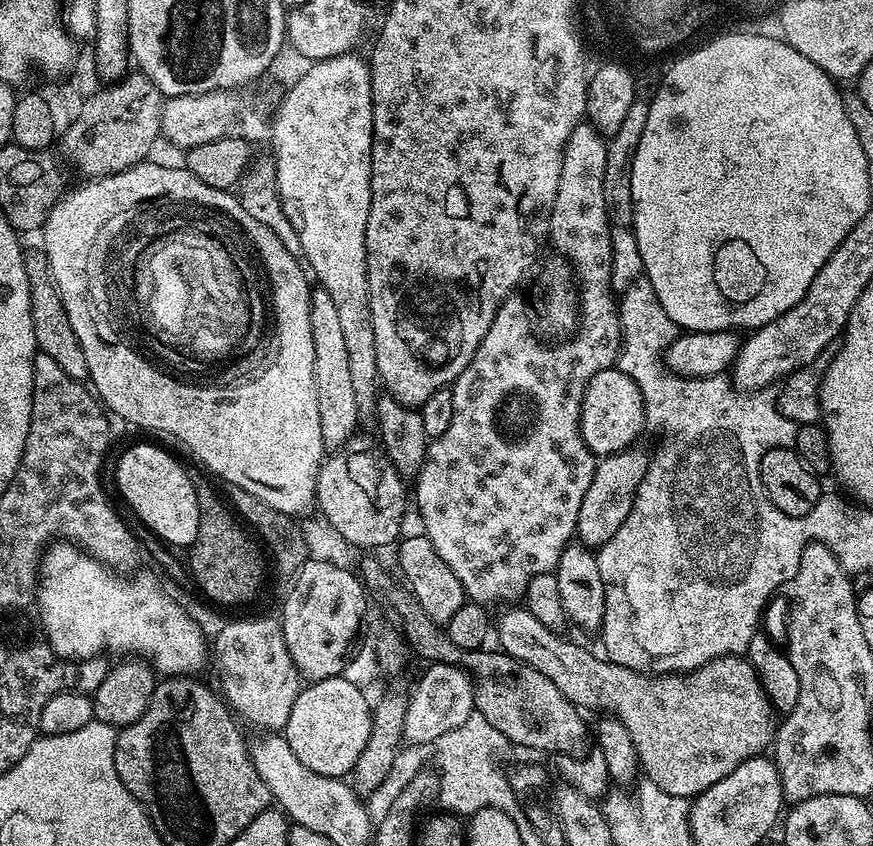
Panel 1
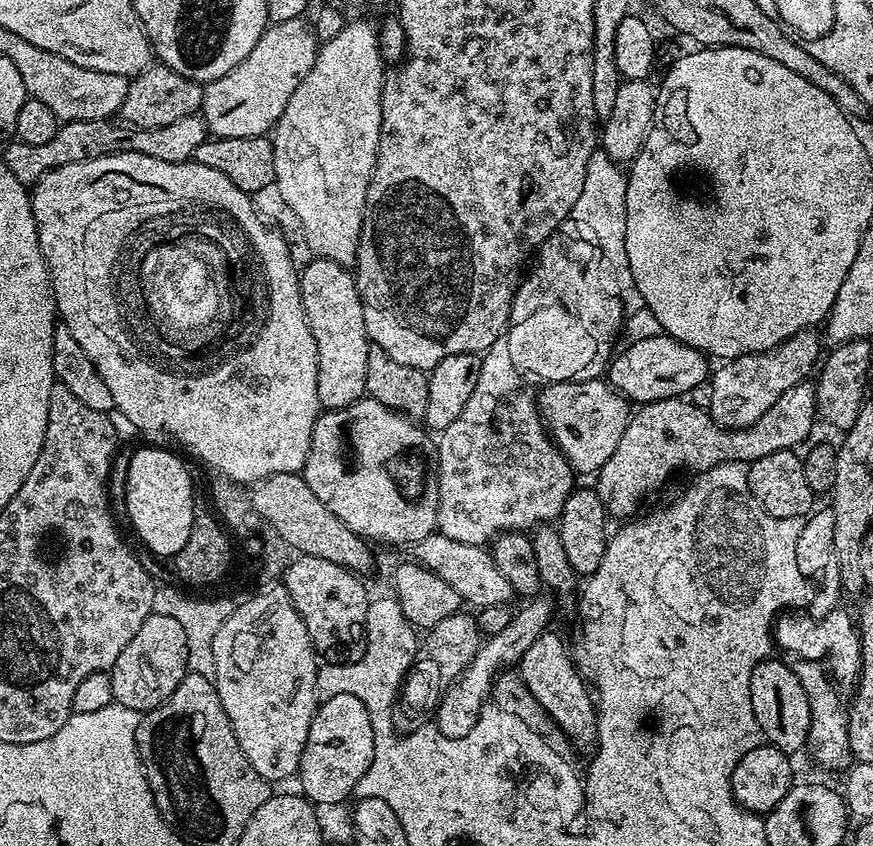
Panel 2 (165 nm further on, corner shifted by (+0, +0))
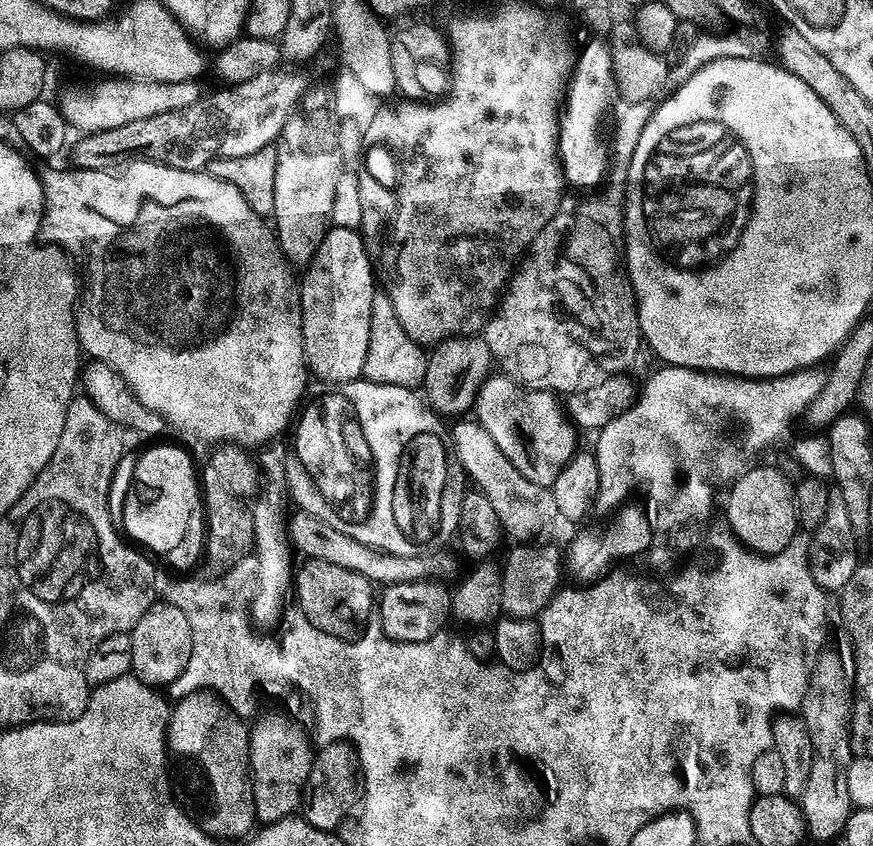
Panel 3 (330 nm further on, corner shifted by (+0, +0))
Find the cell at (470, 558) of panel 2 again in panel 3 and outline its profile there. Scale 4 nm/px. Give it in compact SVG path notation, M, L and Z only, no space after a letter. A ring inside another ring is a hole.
M297 511L288 521L288 533L291 535L293 549L299 555L301 552L301 557L334 562L334 566L354 570L354 574L362 574L376 586L444 578L440 576L452 576L456 572L456 560L448 550L433 552L427 556L403 556L379 552L376 548L366 546L366 542L358 542L358 538L350 538L350 534L342 534L342 530L334 530L330 522L322 522L322 518L311 516L309 512Z

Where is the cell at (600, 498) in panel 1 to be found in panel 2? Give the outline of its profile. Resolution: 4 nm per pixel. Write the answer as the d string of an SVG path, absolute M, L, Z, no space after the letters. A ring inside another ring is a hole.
M811 379L786 390L786 394L782 394L782 398L778 398L778 402L774 402L774 406L748 428L724 428L712 421L711 412L690 401L677 398L641 404L629 415L628 425L614 454L606 458L594 476L594 487L609 517L635 517L636 507L651 492L658 491L679 468L707 470L728 460L751 462L766 458L766 454L778 454L778 450L790 452L799 449L799 444L818 424L816 385Z

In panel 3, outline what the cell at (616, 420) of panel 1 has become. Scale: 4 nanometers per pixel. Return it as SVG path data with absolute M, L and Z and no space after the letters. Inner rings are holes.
M503 374L489 375L474 405L475 419L498 442L498 450L510 458L510 462L530 482L543 484L556 479L569 460L576 455L576 435L578 429L566 415L555 395L551 392L525 390L511 376ZM528 444L536 451L536 456L528 456Z

